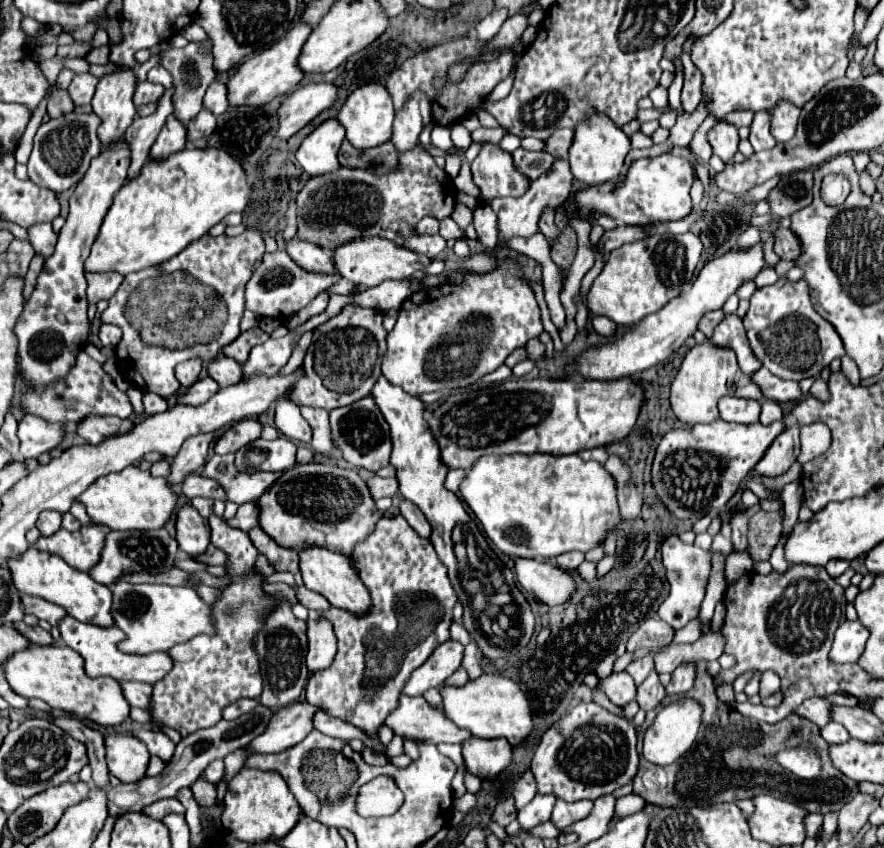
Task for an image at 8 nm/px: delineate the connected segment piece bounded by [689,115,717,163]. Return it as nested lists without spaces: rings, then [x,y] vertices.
[[[709,115],[703,123],[701,123],[701,127],[695,131],[695,135],[693,135],[693,141],[691,141],[691,145],[689,145],[689,151],[697,157],[697,159],[701,159],[701,161],[709,161],[709,157],[711,157],[711,145],[709,145],[709,141],[707,141],[707,133],[709,133],[709,129],[713,127],[717,123],[717,119],[715,119],[715,115]]]

